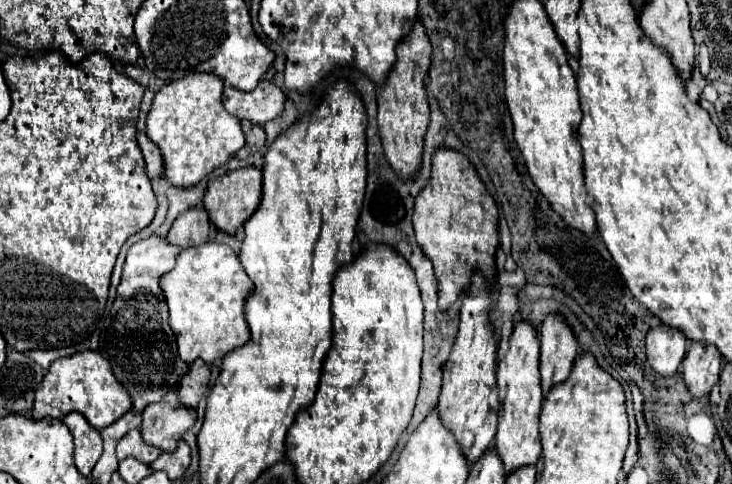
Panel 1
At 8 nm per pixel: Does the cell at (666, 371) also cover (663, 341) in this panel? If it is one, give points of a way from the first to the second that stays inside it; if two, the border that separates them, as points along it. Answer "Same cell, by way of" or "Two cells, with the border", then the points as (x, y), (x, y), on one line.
Same cell, by way of (665, 356)

